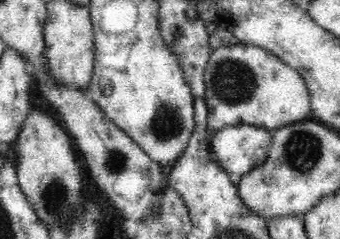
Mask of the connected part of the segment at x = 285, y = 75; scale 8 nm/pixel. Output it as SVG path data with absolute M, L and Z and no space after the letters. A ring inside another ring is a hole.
M233 43L216 48L204 70L207 129L212 133L226 126L254 125L276 130L311 118L311 95L304 78L275 54L256 45Z

